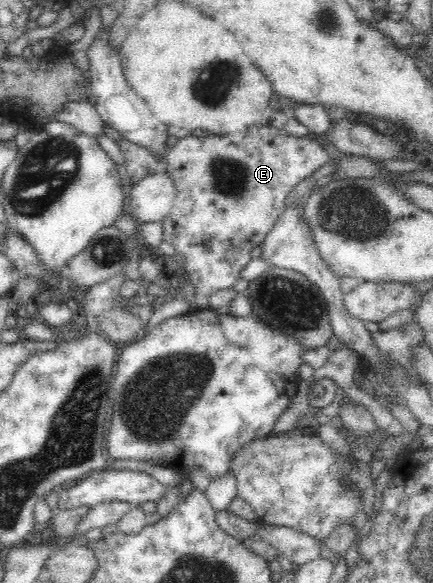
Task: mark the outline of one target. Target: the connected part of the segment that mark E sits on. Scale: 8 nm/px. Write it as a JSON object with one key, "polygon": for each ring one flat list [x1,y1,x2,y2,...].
{"polygon":[[256,125,246,132,232,135,193,133,180,138,169,148,161,162,163,171,172,179,176,197,172,210,161,220,163,240,172,244,185,258,183,268,190,275,190,299,194,308,208,309,209,298,219,290,232,287,240,278,240,270,250,260,250,250,259,246,264,236,285,212,285,200,296,184,330,160,320,143,309,138,294,138,272,125]]}

